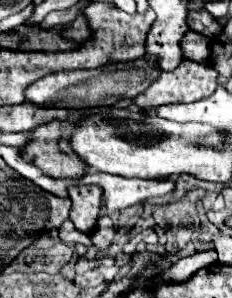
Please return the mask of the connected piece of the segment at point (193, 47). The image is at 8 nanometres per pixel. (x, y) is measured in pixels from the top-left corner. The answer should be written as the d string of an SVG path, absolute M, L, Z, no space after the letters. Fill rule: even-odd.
M187 32L181 40L185 58L195 60L195 62L207 62L211 54L211 40L199 32Z

